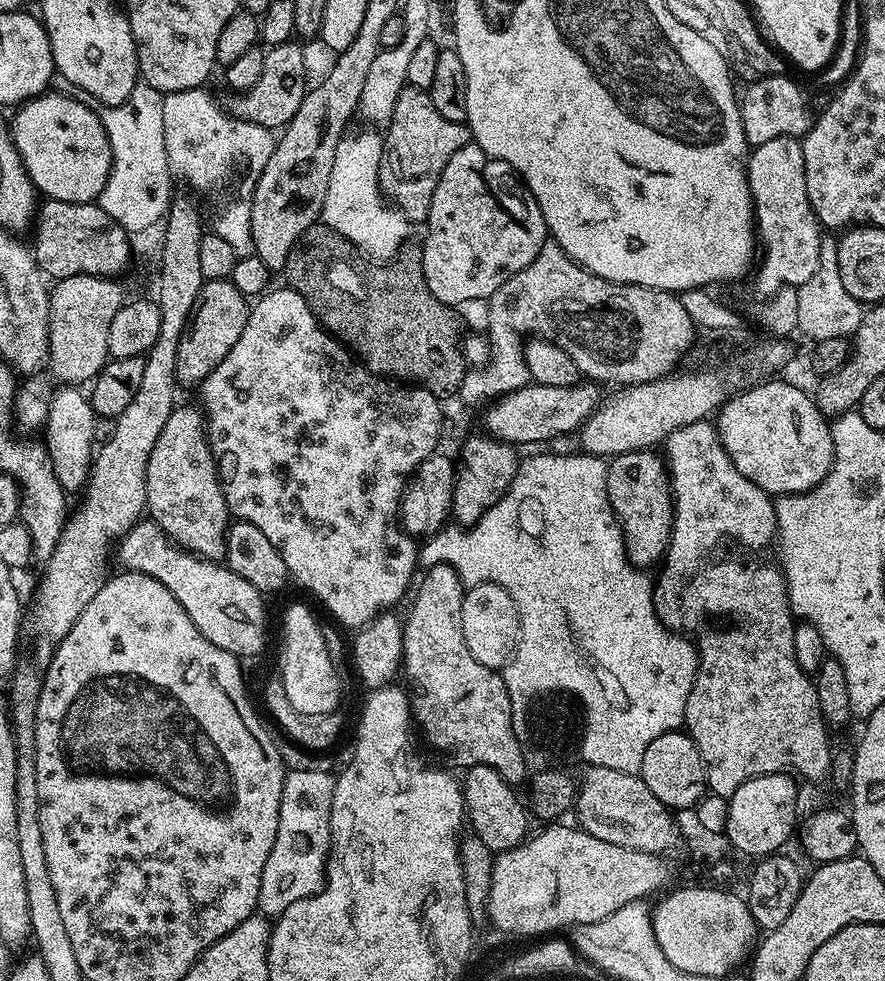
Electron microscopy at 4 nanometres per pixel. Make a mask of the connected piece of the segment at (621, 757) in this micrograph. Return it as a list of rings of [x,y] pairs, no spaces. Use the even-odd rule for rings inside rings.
[[[579,454],[580,456],[532,456],[521,459],[520,469],[516,471],[516,477],[512,485],[506,490],[506,494],[482,518],[478,523],[468,527],[445,526],[431,537],[432,552],[435,559],[441,564],[449,564],[458,574],[458,578],[465,586],[480,583],[496,583],[510,598],[514,600],[514,606],[518,610],[520,619],[520,635],[513,651],[511,660],[502,669],[502,675],[506,682],[508,697],[512,703],[512,726],[520,730],[522,728],[522,710],[529,697],[544,688],[576,689],[578,696],[583,696],[583,704],[588,705],[588,729],[586,738],[581,744],[580,760],[588,766],[606,766],[610,770],[622,770],[623,772],[639,773],[642,766],[642,754],[646,754],[646,746],[654,742],[654,738],[662,738],[662,734],[674,732],[684,728],[684,711],[686,710],[686,698],[690,696],[690,690],[694,686],[696,667],[699,660],[696,657],[696,645],[687,635],[676,630],[669,630],[658,618],[656,607],[652,601],[653,577],[647,571],[638,570],[636,565],[628,561],[628,555],[624,549],[624,539],[620,524],[616,521],[616,515],[612,513],[606,478],[608,477],[608,465],[601,457]]]

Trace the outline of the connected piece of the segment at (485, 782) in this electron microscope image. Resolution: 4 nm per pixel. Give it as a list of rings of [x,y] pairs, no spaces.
[[[475,764],[473,768],[467,769],[462,776],[462,787],[464,789],[464,802],[466,805],[466,820],[471,831],[479,840],[487,846],[494,854],[510,850],[514,846],[524,843],[529,835],[528,820],[530,812],[522,801],[516,797],[517,789],[498,774],[488,764]]]

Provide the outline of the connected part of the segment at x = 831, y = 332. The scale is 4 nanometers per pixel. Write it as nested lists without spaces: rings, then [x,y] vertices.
[[[821,247],[818,268],[811,274],[811,278],[797,285],[797,331],[812,342],[828,338],[847,339],[855,335],[863,313],[860,301],[846,294],[838,271],[836,248]]]

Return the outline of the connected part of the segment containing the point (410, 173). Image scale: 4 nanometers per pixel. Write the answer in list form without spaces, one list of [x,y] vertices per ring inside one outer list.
[[[405,86],[402,94],[398,94],[398,106],[394,106],[392,121],[386,125],[382,139],[384,153],[380,159],[380,191],[413,225],[423,225],[430,214],[430,202],[434,198],[438,178],[442,178],[446,162],[450,162],[450,158],[454,158],[454,154],[470,142],[467,123],[459,124],[450,122],[450,118],[442,118],[425,89]]]

